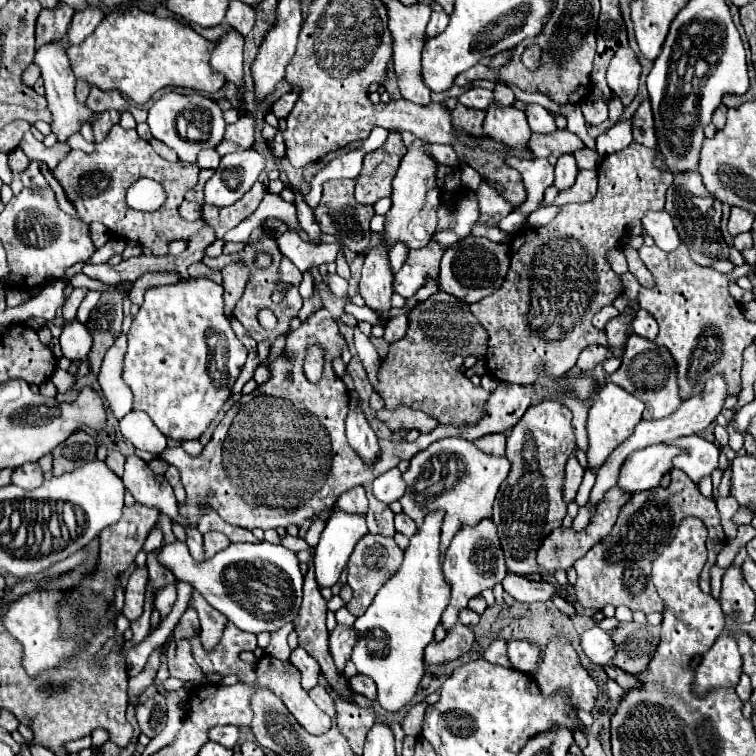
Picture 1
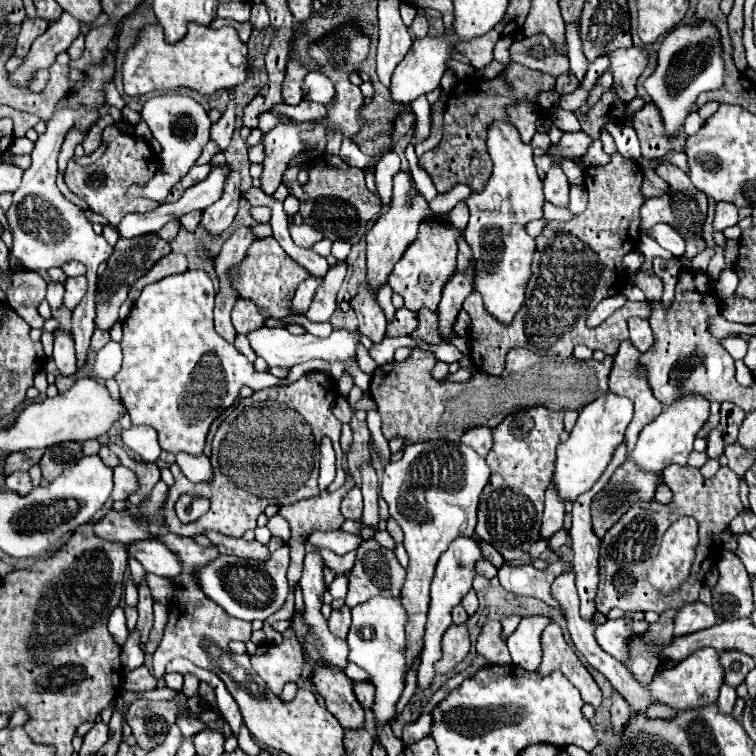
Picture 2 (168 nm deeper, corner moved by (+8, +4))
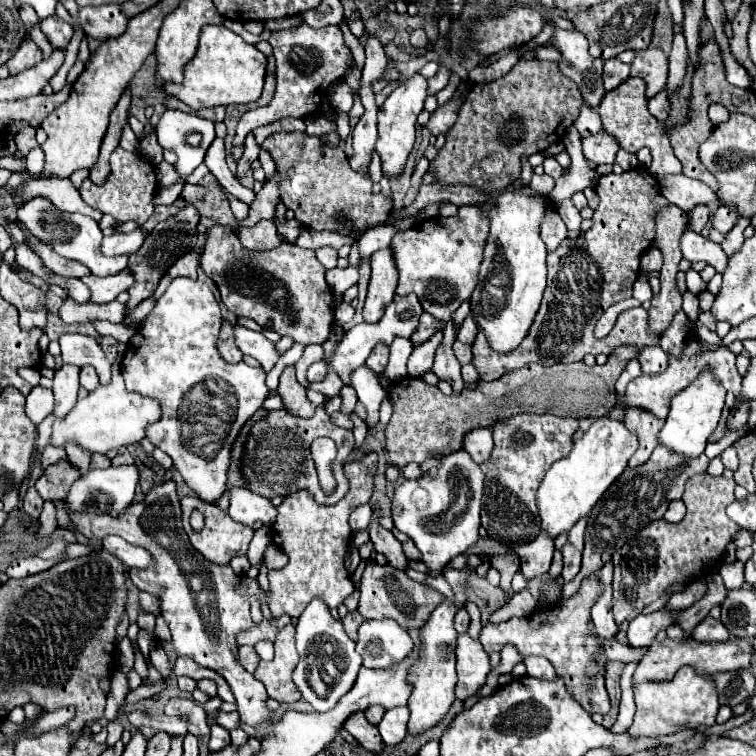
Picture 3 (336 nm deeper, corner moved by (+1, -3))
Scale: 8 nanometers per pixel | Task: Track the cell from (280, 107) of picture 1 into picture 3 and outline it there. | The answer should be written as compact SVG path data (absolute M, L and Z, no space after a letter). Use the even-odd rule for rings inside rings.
M225 21L225 25L231 31L239 33L247 43L255 43L261 39L269 41L273 47L275 61L277 61L277 93L269 105L247 111L241 117L235 139L233 139L235 145L241 145L245 141L245 135L253 131L253 127L277 121L281 117L305 119L317 113L323 95L329 91L329 87L335 81L339 81L345 75L345 69L351 63L351 53L343 43L343 33L339 27L333 27L333 25L313 29L307 23L301 23L299 27L291 27L283 31L263 31L257 39L251 33L247 33L239 21Z

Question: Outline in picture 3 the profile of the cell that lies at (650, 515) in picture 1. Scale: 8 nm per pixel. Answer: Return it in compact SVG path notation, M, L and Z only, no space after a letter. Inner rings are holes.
M709 473L693 475L685 483L683 503L687 507L687 515L685 515L685 519L681 523L667 523L665 519L651 521L645 529L639 531L639 535L635 535L629 543L625 543L621 549L617 549L613 553L613 565L615 565L613 615L615 615L615 623L617 623L617 627L621 631L627 629L627 623L633 617L637 617L643 611L643 607L651 605L661 595L665 595L671 585L675 585L675 583L691 583L693 579L699 579L699 577L705 575L705 565L707 563L715 565L715 563L719 563L723 559L725 547L733 541L733 535L741 529L735 521L731 521L725 515L725 507L735 501L735 495L733 495L735 487L737 487L737 483L733 479L711 477Z

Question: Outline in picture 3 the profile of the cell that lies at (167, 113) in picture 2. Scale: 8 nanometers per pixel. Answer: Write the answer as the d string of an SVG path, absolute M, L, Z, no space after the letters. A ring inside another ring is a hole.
M167 109L167 111L161 115L161 119L159 119L157 127L155 127L155 133L157 133L159 145L161 145L163 149L173 151L173 153L177 155L175 171L179 174L179 180L175 185L171 185L171 187L161 187L161 189L157 191L154 199L155 205L171 205L171 203L175 203L175 199L179 197L181 189L183 189L183 186L187 183L185 179L189 177L189 173L193 173L195 167L203 163L205 153L207 153L211 141L215 139L215 129L213 129L213 123L211 123L209 119L197 117L197 115L193 115L193 113L183 113L183 111Z

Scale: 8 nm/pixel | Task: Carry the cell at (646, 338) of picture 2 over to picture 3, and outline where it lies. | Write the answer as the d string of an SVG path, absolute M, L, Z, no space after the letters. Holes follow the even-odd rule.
M659 345L643 347L639 351L639 363L645 375L657 375L659 371L665 371L667 367L667 355Z

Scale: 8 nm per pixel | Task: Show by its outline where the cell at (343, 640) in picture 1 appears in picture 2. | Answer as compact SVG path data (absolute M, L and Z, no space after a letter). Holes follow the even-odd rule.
M344 604L342 608L338 610L332 610L330 618L328 618L328 626L330 630L340 636L340 638L346 638L348 630L350 630L350 608Z

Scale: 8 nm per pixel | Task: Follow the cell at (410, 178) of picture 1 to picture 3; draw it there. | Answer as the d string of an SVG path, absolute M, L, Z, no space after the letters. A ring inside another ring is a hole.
M379 249L371 255L371 281L369 293L363 307L363 317L367 323L377 323L383 317L385 307L395 297L399 271L395 265L393 249Z

